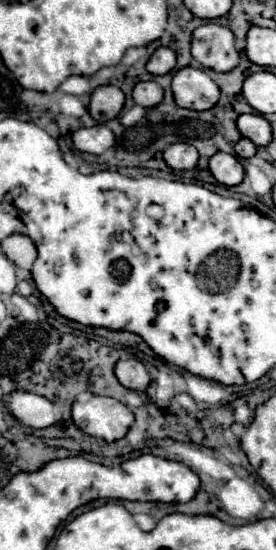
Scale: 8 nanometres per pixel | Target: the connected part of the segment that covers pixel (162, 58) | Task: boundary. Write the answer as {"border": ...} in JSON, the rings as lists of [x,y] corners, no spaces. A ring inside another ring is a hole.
{"border":[[[158,47],[146,65],[146,69],[152,75],[166,75],[174,67],[176,67],[176,53],[170,47]]]}

